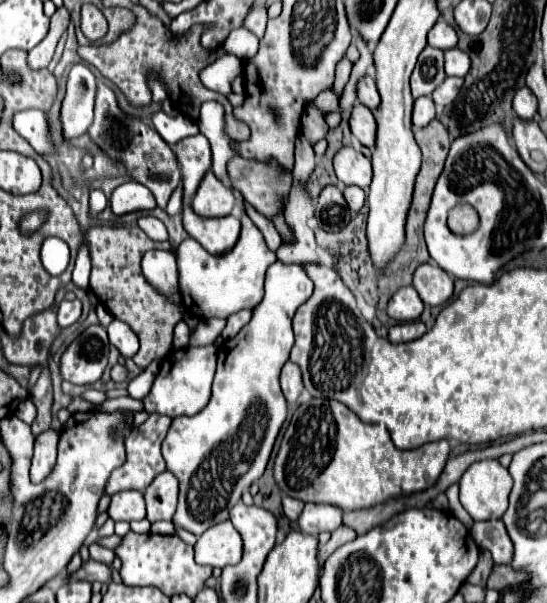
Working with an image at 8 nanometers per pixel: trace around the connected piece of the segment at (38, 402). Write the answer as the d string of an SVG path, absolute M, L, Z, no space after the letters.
M47 371L41 373L39 381L32 387L30 398L37 408L37 417L31 425L31 431L43 433L45 429L51 427L51 401L53 401L53 389L51 389L51 379Z

